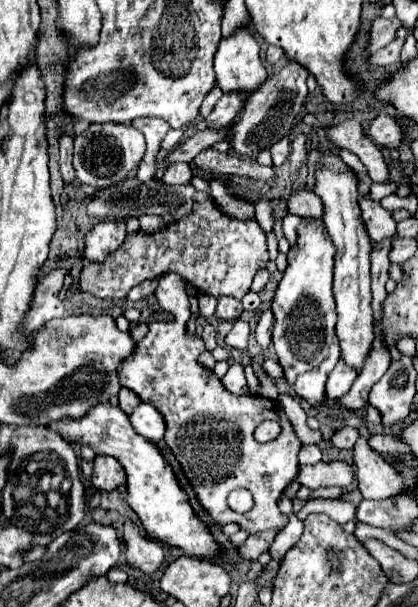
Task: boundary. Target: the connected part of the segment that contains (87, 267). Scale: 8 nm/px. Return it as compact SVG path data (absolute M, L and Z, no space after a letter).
M195 192L195 204L189 216L183 216L153 234L143 230L127 234L125 242L103 262L87 260L83 264L79 284L83 292L97 298L125 298L127 292L143 280L175 272L205 294L241 300L249 292L255 272L267 266L267 262L267 238L255 218L237 220L227 216L207 192Z

